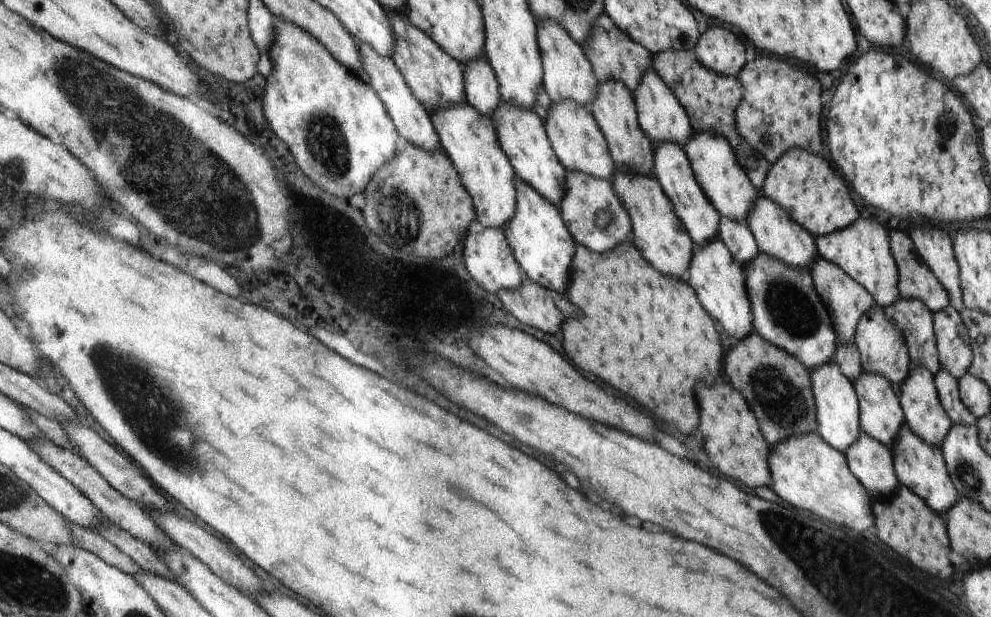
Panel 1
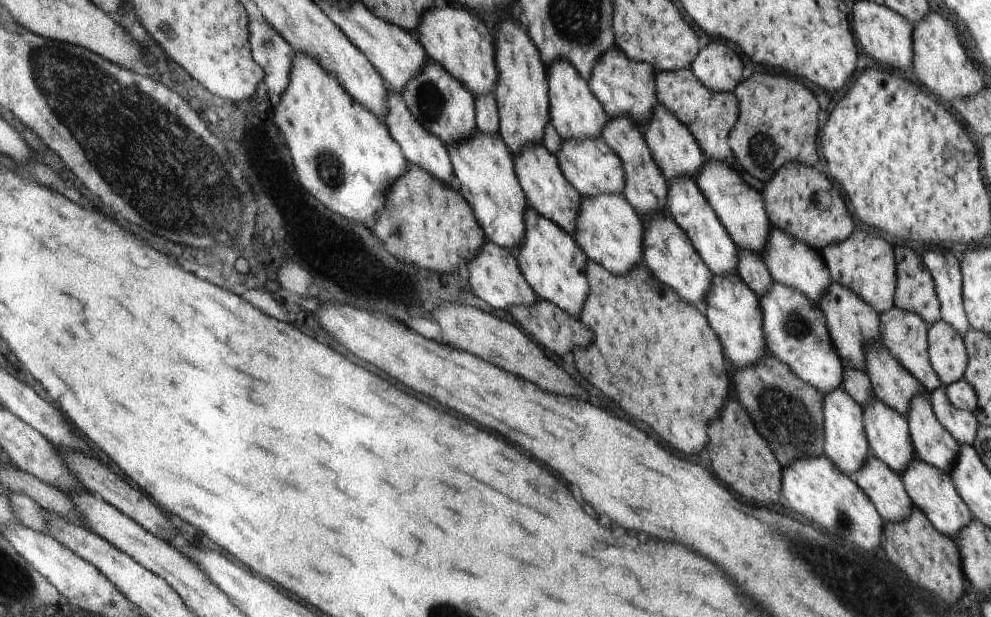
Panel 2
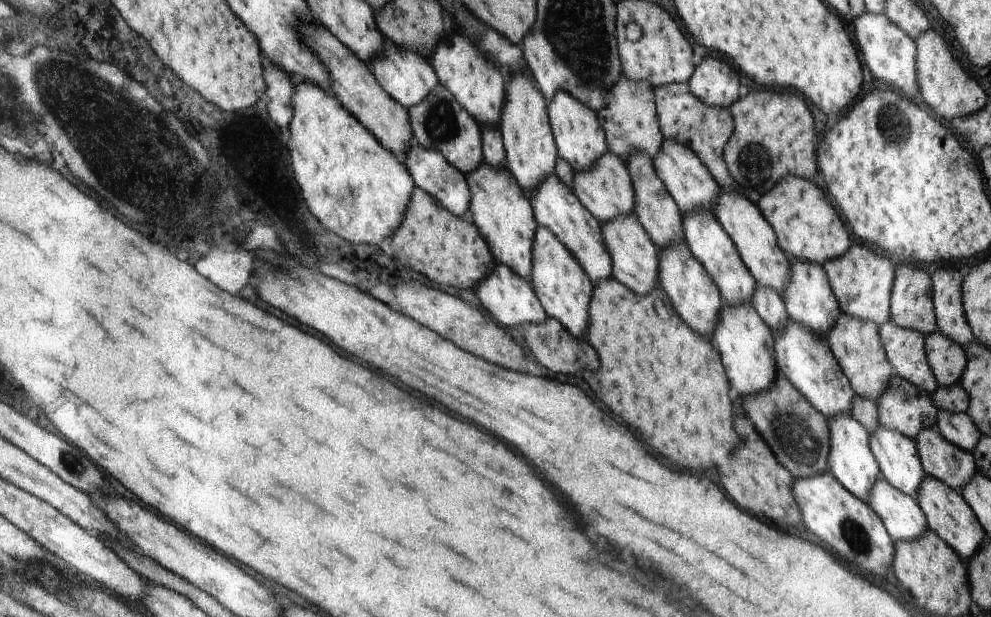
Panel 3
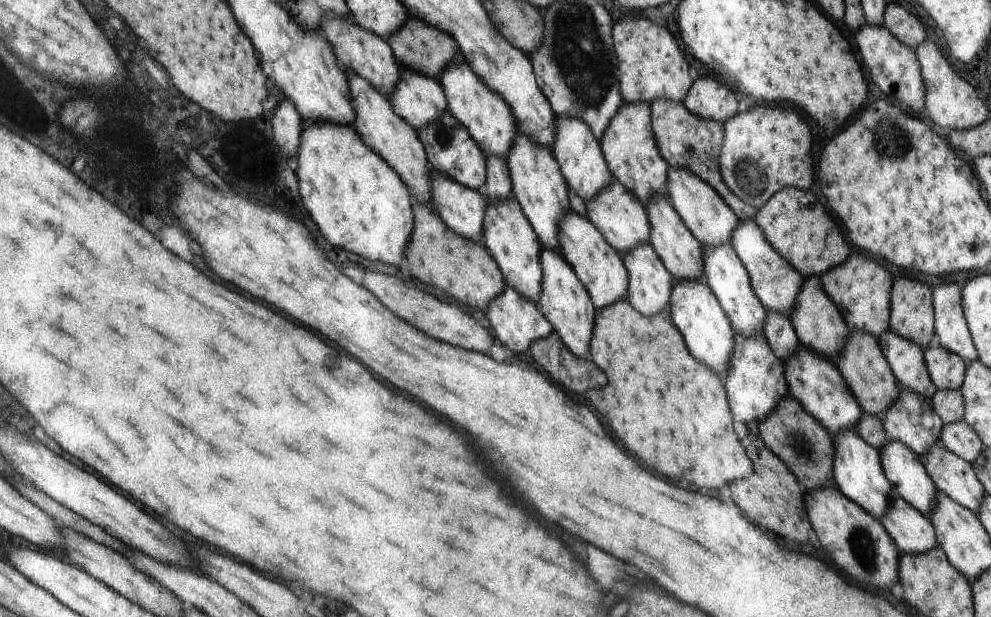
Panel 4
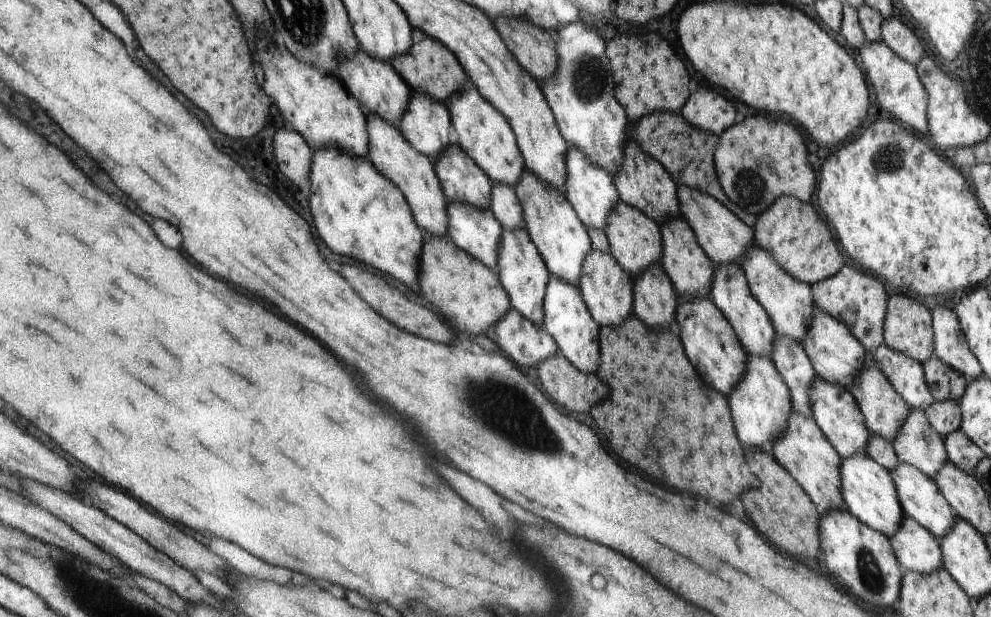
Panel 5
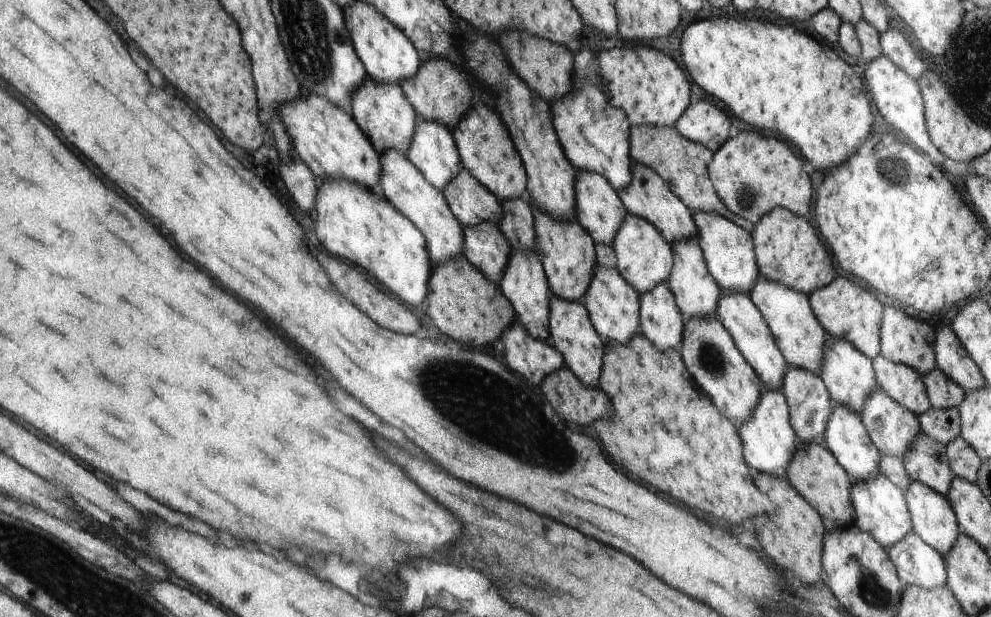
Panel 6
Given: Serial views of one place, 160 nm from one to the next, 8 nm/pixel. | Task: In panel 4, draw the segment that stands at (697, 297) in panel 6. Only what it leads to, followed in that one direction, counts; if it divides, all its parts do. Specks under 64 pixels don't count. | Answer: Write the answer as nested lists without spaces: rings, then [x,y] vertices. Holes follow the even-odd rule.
[[[662,195],[652,198],[647,202],[645,209],[648,211],[649,222],[652,226],[652,238],[650,244],[661,261],[669,269],[669,273],[679,281],[698,281],[704,279],[704,250],[700,240],[685,225],[681,215],[674,210],[671,200]]]

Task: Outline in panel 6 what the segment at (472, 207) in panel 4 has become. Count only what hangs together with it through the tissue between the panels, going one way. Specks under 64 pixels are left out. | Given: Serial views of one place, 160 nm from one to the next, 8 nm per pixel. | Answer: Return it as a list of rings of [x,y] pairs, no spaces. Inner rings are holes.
[[[493,222],[465,226],[463,254],[487,279],[500,284],[510,258],[510,246],[500,227]]]

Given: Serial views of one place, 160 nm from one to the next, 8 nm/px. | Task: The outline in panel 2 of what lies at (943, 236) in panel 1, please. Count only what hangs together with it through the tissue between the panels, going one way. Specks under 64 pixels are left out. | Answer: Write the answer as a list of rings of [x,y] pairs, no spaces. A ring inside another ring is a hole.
[[[930,248],[920,252],[924,264],[933,276],[936,294],[941,306],[941,318],[962,336],[970,329],[963,305],[963,278],[960,263],[949,251]]]

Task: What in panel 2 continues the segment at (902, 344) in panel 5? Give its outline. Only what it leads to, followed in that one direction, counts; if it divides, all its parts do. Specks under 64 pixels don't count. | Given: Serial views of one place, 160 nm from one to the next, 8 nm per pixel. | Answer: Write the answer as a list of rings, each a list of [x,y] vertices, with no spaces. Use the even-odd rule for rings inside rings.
[[[893,247],[897,268],[894,304],[919,314],[928,325],[941,319],[941,306],[933,276],[918,252],[908,247]]]

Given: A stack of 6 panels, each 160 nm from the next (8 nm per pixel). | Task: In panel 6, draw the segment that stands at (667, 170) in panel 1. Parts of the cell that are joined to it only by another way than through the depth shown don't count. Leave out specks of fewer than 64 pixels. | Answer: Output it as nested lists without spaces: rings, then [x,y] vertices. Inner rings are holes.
[[[722,291],[716,317],[726,327],[736,348],[756,371],[762,384],[774,390],[781,390],[784,376],[788,372],[788,361],[781,353],[780,347],[775,343],[775,338],[772,336],[762,313],[749,295],[735,291],[730,293]]]

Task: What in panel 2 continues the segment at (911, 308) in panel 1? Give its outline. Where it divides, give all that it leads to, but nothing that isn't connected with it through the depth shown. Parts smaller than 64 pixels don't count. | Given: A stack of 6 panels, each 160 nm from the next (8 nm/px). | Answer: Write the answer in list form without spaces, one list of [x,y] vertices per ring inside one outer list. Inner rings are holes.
[[[896,306],[890,310],[880,314],[880,332],[879,336],[884,347],[889,350],[889,353],[896,357],[900,364],[908,370],[912,376],[918,379],[918,382],[928,392],[936,390],[942,386],[938,375],[932,368],[927,343],[927,330],[929,325],[919,314],[911,313],[910,311],[902,310]]]

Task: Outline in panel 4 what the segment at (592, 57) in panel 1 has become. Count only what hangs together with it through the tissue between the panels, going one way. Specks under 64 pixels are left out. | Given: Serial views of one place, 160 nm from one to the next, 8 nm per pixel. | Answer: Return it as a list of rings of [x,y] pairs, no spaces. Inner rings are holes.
[[[624,102],[620,112],[614,116],[599,141],[604,149],[613,178],[618,179],[635,197],[639,198],[640,202],[647,205],[647,202],[656,196],[668,197],[670,166],[662,158],[660,148],[657,146],[657,137],[652,125],[652,108],[649,103]]]

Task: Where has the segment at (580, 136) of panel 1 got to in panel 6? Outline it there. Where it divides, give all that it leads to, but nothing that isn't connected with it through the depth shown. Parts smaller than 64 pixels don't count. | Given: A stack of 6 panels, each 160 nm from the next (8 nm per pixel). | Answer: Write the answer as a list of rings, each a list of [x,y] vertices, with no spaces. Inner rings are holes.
[[[627,212],[624,224],[612,246],[617,256],[616,269],[638,294],[648,293],[670,278],[674,266],[672,246],[666,242],[661,231],[646,219]]]

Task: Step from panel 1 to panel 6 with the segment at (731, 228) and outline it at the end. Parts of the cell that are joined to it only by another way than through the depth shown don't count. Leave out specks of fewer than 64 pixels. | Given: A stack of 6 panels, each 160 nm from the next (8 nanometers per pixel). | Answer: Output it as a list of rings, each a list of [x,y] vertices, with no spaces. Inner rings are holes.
[[[788,364],[781,391],[788,402],[789,415],[798,438],[801,438],[803,443],[824,444],[826,428],[834,410],[834,402],[825,382],[812,371]]]

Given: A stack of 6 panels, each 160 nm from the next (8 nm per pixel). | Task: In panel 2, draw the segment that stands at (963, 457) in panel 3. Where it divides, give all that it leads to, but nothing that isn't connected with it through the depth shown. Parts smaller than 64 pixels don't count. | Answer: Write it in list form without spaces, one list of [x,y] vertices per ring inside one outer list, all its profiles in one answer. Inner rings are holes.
[[[929,396],[914,397],[906,414],[916,458],[950,473],[956,462],[959,442],[938,422]]]

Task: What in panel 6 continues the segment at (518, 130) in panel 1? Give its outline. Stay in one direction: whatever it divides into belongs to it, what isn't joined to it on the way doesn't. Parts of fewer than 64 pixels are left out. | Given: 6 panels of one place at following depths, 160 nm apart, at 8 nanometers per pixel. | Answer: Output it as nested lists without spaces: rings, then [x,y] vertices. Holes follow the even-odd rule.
[[[597,266],[592,284],[589,286],[582,302],[588,308],[589,317],[606,342],[618,345],[628,345],[630,340],[638,334],[641,326],[640,319],[640,294],[622,278],[617,269]]]

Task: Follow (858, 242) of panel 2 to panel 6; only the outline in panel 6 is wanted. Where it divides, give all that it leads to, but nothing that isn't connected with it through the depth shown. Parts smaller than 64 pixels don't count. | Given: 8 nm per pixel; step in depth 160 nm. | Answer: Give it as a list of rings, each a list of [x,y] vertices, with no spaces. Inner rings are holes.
[[[842,275],[828,286],[809,294],[813,313],[817,315],[818,322],[825,327],[828,337],[849,342],[855,349],[865,354],[870,360],[881,354],[881,320],[883,306],[881,301],[869,290],[856,285]]]

